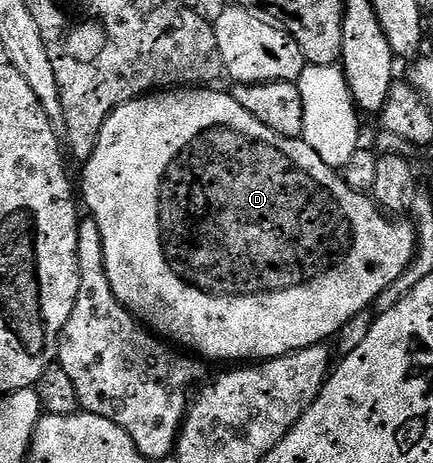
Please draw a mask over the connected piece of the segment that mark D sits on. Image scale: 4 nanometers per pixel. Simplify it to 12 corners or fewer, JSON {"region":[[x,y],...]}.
{"region":[[227,90],[102,125],[114,297],[205,360],[331,340],[416,228]]}

